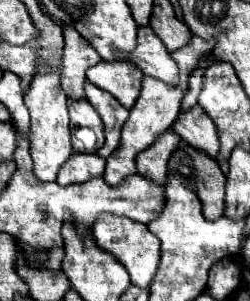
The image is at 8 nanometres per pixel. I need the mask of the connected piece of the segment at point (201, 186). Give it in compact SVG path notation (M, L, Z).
M185 142L179 144L179 148L187 148L185 152L193 158L195 164L195 190L199 200L203 202L203 216L207 220L217 220L217 218L229 218L223 216L225 212L225 176L217 164L217 160L211 160L207 154L197 152L195 148L187 146Z

